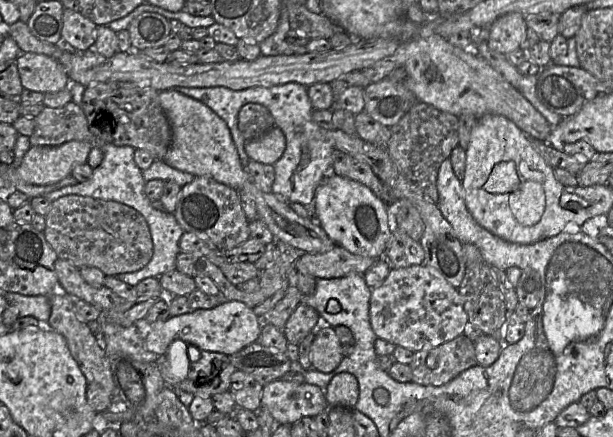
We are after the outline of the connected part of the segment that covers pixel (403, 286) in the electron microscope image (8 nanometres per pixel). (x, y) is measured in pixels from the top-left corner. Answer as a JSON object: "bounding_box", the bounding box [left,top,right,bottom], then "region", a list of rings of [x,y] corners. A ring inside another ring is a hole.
{"bounding_box":[369,264,469,352],"region":[[[424,264],[391,269],[384,282],[372,289],[369,317],[377,337],[412,352],[437,347],[463,335],[469,323],[458,289]]]}

